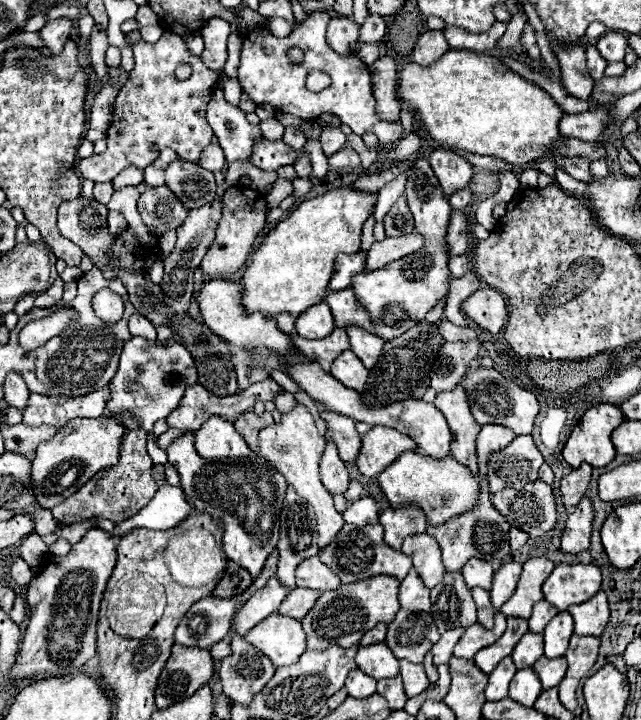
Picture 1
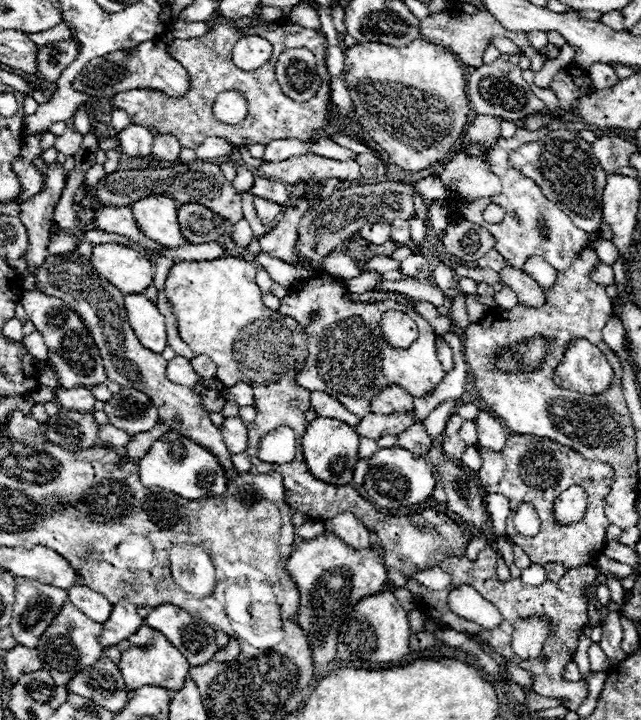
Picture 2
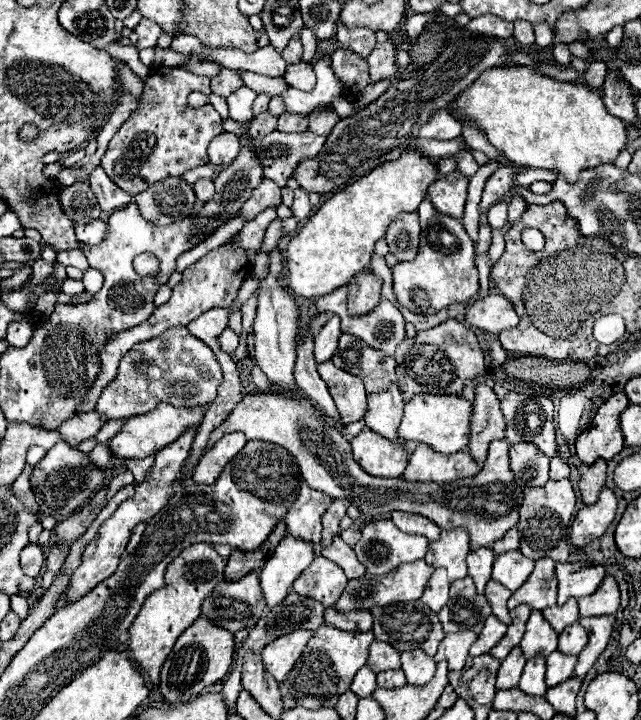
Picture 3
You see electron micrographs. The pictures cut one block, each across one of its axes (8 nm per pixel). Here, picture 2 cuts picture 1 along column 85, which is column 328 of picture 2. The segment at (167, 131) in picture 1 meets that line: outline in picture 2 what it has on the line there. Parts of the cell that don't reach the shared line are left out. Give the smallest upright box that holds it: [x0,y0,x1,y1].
[256,156,360,184]

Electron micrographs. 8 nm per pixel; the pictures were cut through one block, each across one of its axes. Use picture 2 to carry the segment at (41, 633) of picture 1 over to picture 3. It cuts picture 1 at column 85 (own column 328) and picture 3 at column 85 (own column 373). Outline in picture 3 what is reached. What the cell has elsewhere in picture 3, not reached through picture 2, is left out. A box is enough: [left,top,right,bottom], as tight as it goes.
[66,428,196,606]

